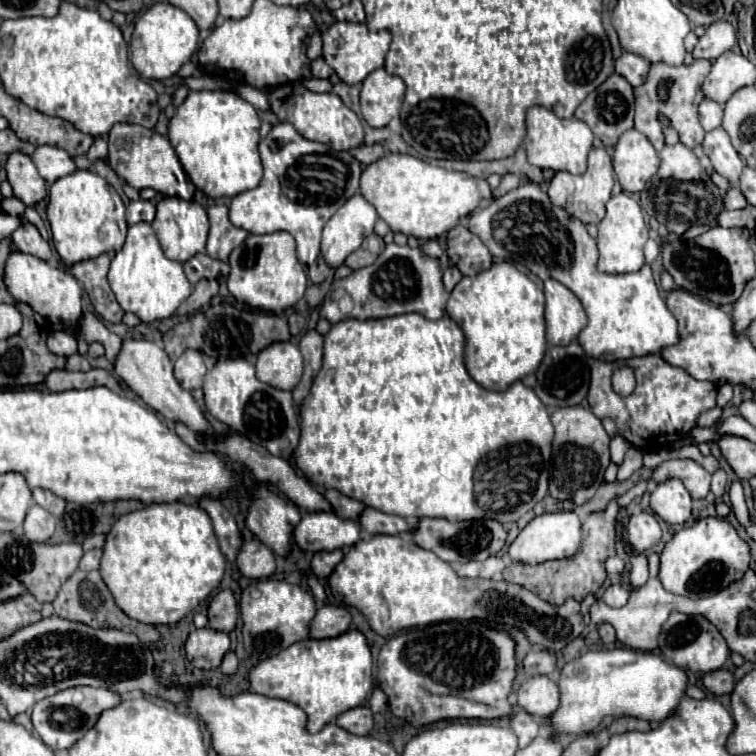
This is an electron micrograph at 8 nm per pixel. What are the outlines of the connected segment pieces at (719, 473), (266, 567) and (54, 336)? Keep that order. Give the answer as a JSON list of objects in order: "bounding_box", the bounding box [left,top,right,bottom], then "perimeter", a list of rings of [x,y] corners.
[{"bounding_box":[711,469,727,496],"perimeter":[[[718,469],[712,474],[711,492],[715,496],[723,496],[727,489],[727,476],[723,469]]]},{"bounding_box":[235,539,275,579],"perimeter":[[[251,539],[239,551],[235,565],[249,579],[267,579],[275,573],[275,555],[259,539]]]},{"bounding_box":[47,331,77,357],"perimeter":[[[65,331],[51,333],[47,339],[47,347],[51,353],[61,355],[61,357],[69,357],[69,355],[77,353],[77,341],[71,335],[67,335]]]}]

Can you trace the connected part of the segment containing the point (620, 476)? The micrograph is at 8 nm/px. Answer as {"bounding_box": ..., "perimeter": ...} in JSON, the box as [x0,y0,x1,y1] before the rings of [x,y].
{"bounding_box":[617,447,643,481],"perimeter":[[[629,447],[629,451],[625,453],[625,461],[617,471],[617,481],[627,481],[637,469],[641,469],[643,461],[641,461],[641,451],[635,447]]]}

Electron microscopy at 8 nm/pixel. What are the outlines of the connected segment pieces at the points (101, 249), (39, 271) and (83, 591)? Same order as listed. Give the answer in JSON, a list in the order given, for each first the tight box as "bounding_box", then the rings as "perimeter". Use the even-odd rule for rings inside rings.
[{"bounding_box":[47,171,127,265],"perimeter":[[[75,171],[73,175],[57,179],[49,189],[47,217],[53,231],[53,245],[67,265],[95,259],[101,253],[113,255],[125,243],[127,223],[123,199],[97,173]]]},{"bounding_box":[3,251,83,325],"perimeter":[[[11,251],[7,265],[5,265],[3,281],[15,301],[23,301],[23,303],[31,305],[39,315],[51,319],[51,323],[73,325],[81,317],[81,311],[83,311],[81,287],[79,287],[77,279],[71,273],[67,273],[67,271],[63,271],[63,269],[59,269],[39,257],[25,255],[21,251]]]},{"bounding_box":[53,569,159,645],"perimeter":[[[77,569],[73,573],[73,577],[69,577],[57,599],[53,601],[53,607],[55,607],[55,613],[61,617],[61,619],[67,619],[67,621],[77,621],[77,623],[85,623],[89,627],[95,627],[95,629],[121,629],[125,633],[135,633],[137,639],[143,643],[143,645],[149,645],[149,643],[155,643],[159,641],[159,631],[155,629],[155,625],[145,625],[141,621],[135,621],[131,617],[127,617],[117,605],[115,605],[115,599],[111,595],[111,591],[107,589],[107,585],[103,583],[99,571],[81,571]]]}]

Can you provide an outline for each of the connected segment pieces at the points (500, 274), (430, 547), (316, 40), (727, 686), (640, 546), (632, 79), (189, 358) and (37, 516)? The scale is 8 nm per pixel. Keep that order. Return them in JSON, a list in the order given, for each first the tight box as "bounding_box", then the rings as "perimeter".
[{"bounding_box":[447,263,547,391],"perimeter":[[[493,263],[489,269],[473,277],[463,277],[455,285],[447,301],[447,315],[463,329],[467,337],[465,367],[481,387],[491,391],[505,391],[511,383],[537,371],[547,347],[543,311],[545,311],[543,282],[538,277],[527,277],[511,263]]]},{"bounding_box":[413,519,507,563],"perimeter":[[[419,519],[419,529],[415,529],[413,539],[419,547],[427,551],[435,551],[435,555],[447,563],[467,563],[477,559],[481,549],[483,549],[483,559],[499,553],[501,547],[505,545],[507,531],[499,521],[491,521],[491,519],[461,521],[461,523],[451,523],[447,519]]]},{"bounding_box":[307,32,323,59],"perimeter":[[[317,32],[311,36],[307,53],[311,59],[317,59],[317,57],[321,57],[321,49],[323,49],[323,41],[321,33]]]},{"bounding_box":[703,669,735,695],"perimeter":[[[717,669],[717,671],[711,671],[711,673],[703,675],[703,685],[713,695],[725,695],[725,693],[733,691],[733,687],[735,687],[735,675],[731,671]]]},{"bounding_box":[627,513,661,553],"perimeter":[[[635,513],[627,523],[627,539],[637,553],[645,553],[661,539],[661,527],[649,513]]]},{"bounding_box":[615,53,649,87],"perimeter":[[[623,53],[617,61],[615,61],[615,71],[619,75],[623,75],[633,87],[639,87],[645,83],[647,73],[649,73],[649,61],[633,55],[633,53]]]},{"bounding_box":[173,349,207,391],"perimeter":[[[187,349],[173,365],[175,365],[175,379],[183,389],[193,391],[203,385],[203,377],[207,369],[203,363],[203,355],[199,351]]]},{"bounding_box":[23,505,55,543],"perimeter":[[[33,505],[27,511],[27,517],[23,521],[23,529],[25,529],[25,537],[29,541],[45,543],[55,531],[55,517],[49,511],[45,511],[43,507]]]}]

